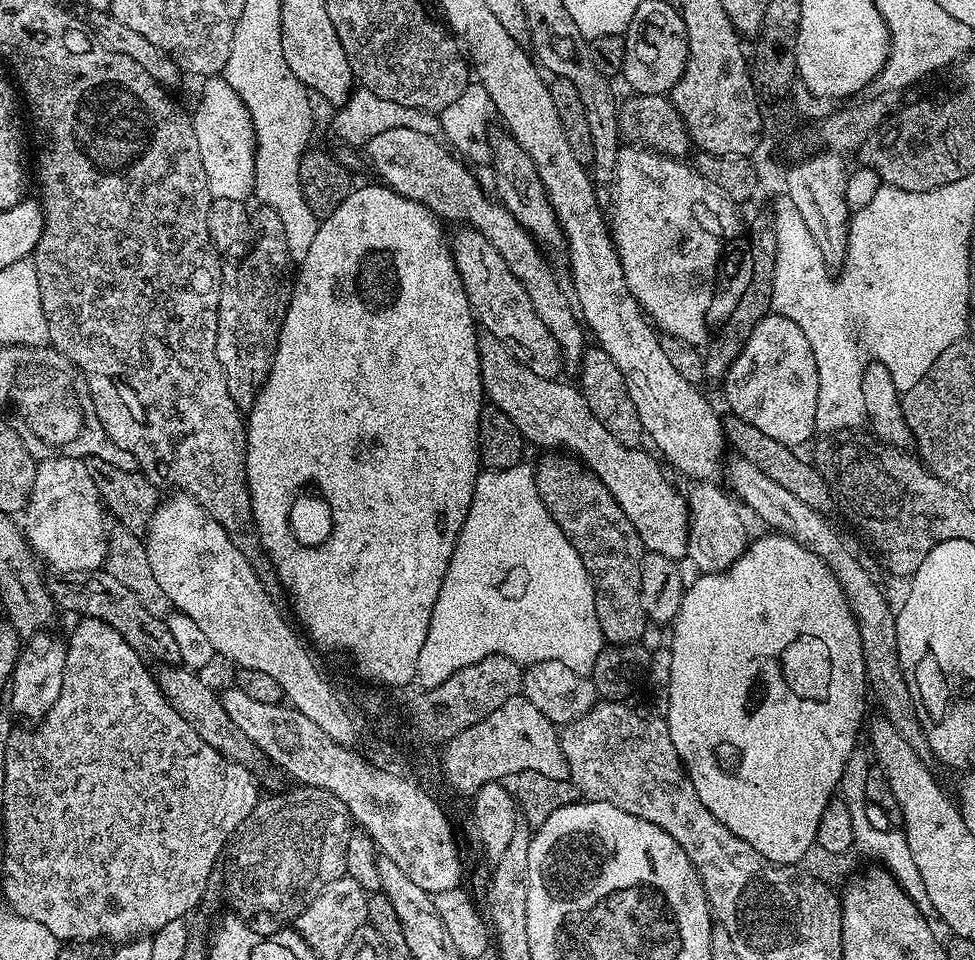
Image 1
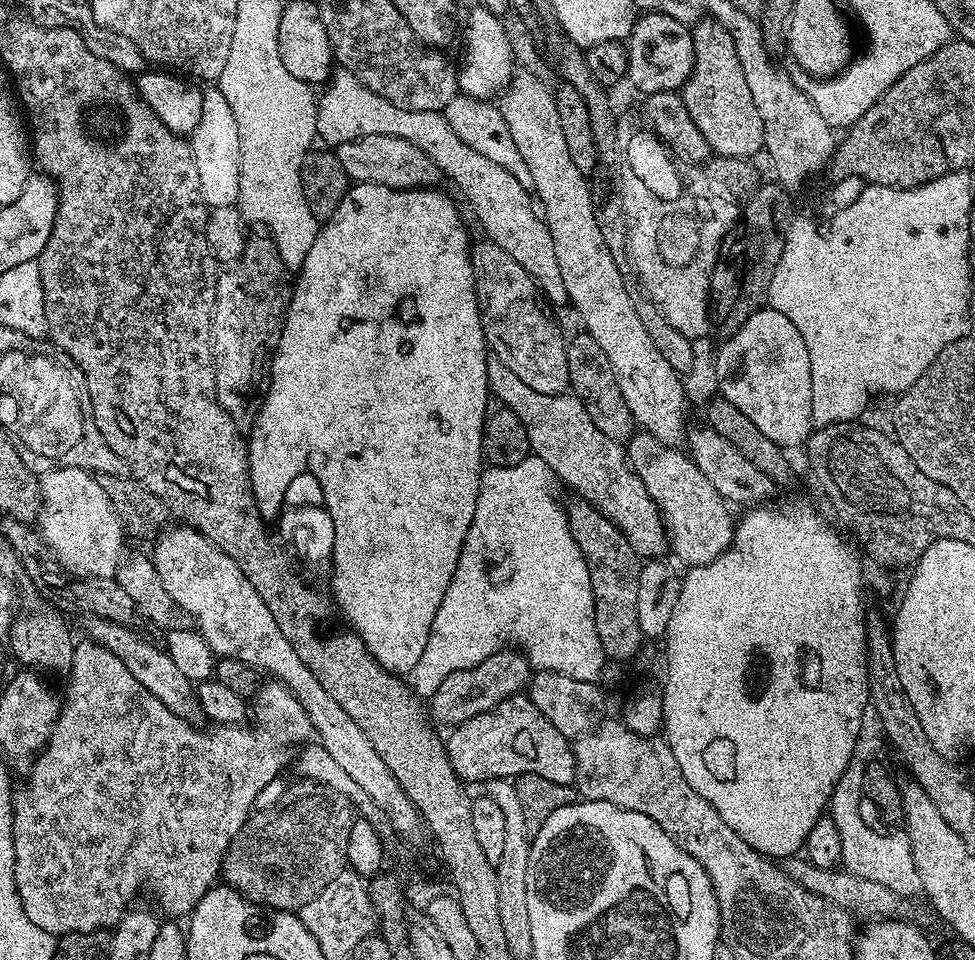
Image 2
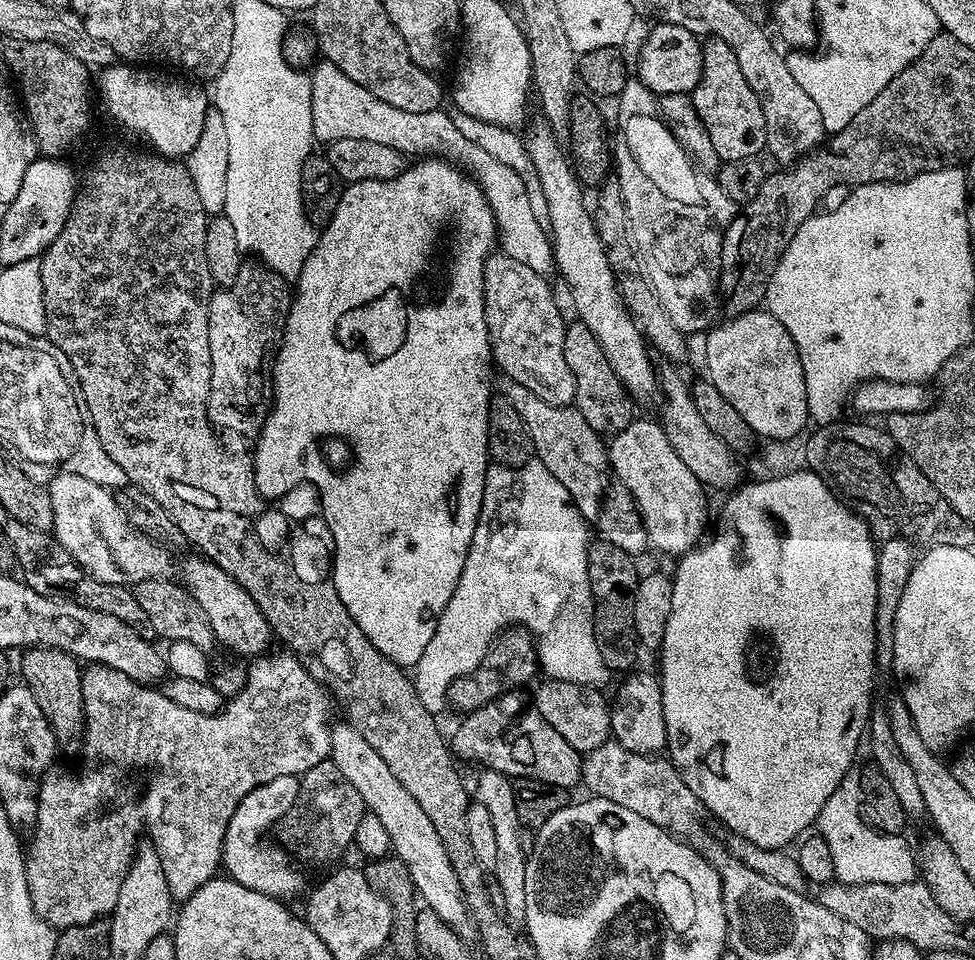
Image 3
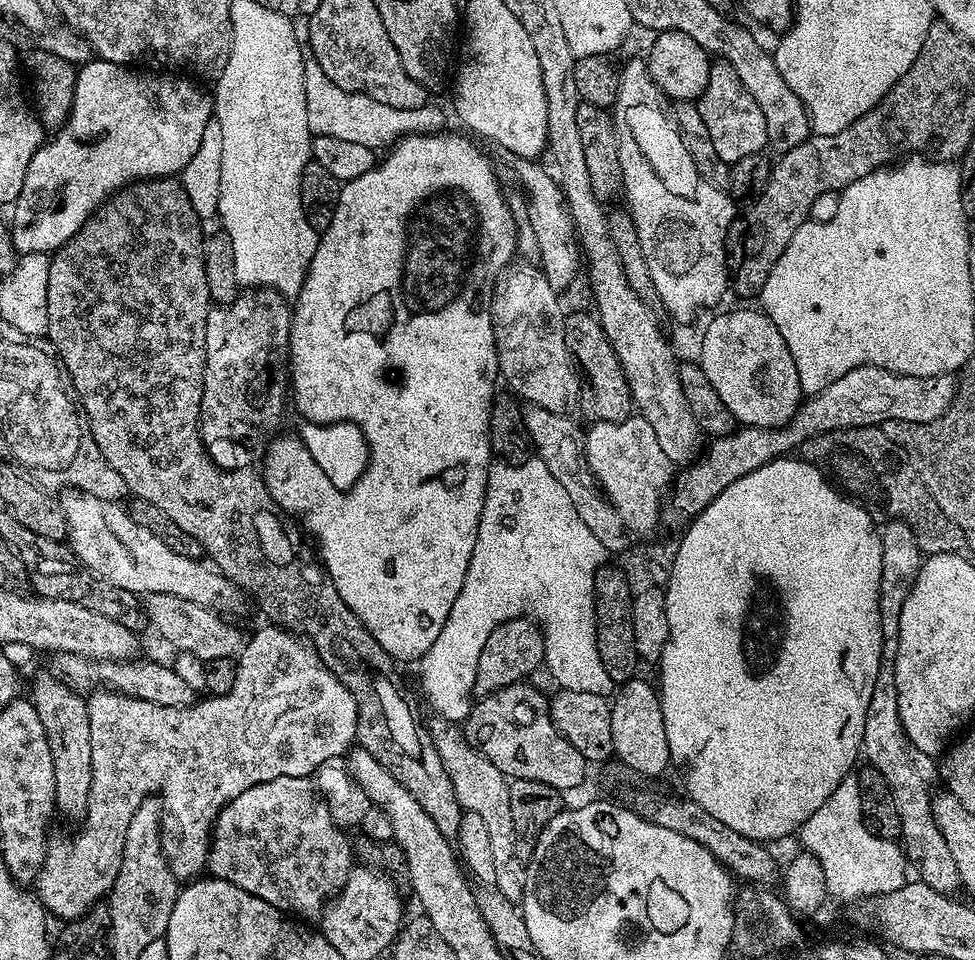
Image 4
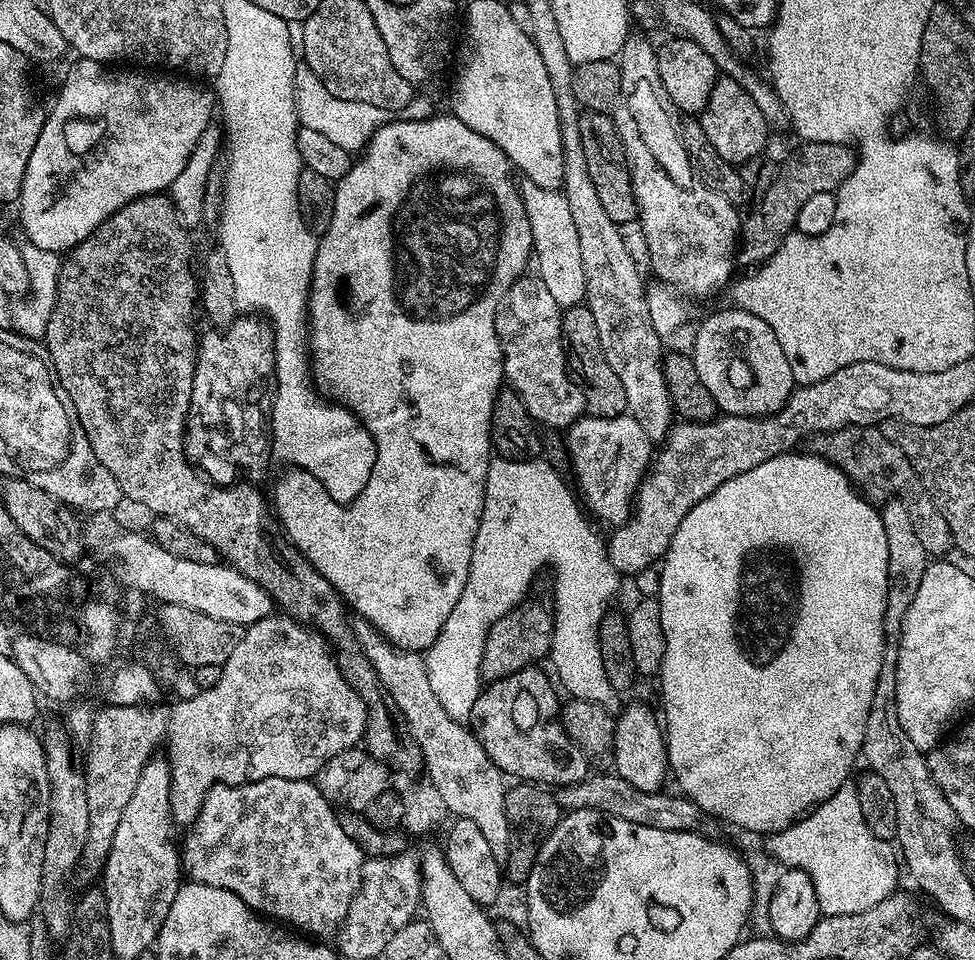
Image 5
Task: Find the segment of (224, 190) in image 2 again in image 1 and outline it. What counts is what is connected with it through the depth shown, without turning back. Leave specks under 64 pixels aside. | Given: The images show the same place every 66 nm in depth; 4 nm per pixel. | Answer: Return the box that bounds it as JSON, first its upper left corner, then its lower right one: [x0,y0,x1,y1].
[191,75,256,201]

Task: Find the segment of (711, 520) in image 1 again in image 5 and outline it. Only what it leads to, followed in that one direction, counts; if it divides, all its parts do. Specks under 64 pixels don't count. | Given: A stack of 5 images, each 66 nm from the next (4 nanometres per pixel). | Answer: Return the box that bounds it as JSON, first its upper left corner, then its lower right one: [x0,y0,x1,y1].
[566,414,654,526]

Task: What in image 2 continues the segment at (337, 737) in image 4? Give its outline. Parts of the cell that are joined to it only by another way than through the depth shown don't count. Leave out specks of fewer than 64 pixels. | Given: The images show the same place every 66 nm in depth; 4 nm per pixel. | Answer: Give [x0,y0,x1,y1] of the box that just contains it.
[12,638,313,937]

